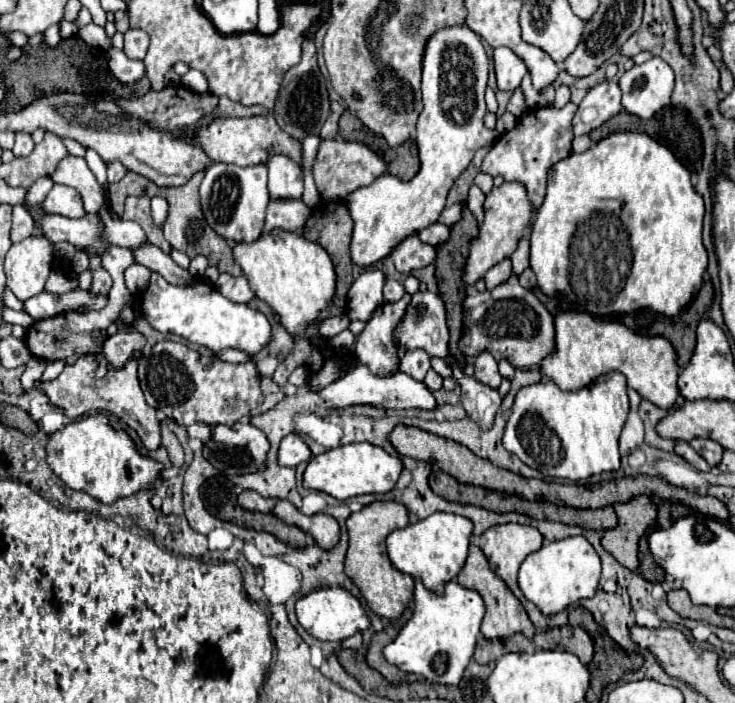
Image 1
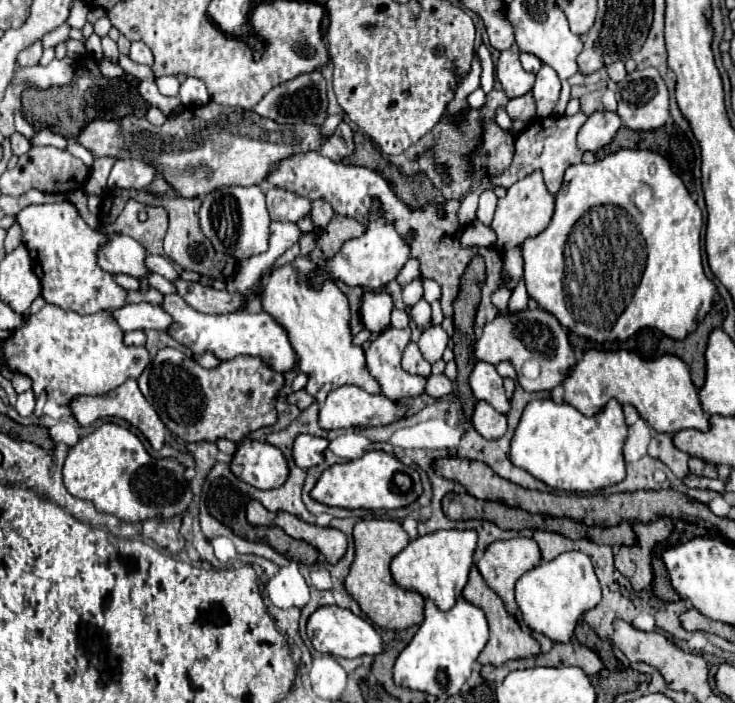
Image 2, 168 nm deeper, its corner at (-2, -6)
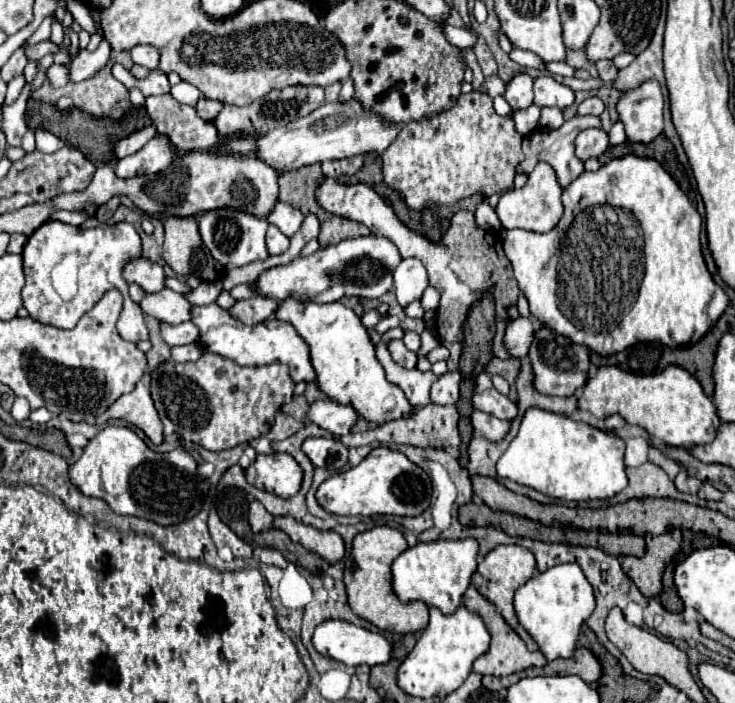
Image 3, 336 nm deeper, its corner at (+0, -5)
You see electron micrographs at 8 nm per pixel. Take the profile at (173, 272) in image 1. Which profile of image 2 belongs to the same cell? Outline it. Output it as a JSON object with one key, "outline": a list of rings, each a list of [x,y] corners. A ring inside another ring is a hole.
{"outline":[[[182,277],[172,281],[172,285],[188,305],[192,305],[202,313],[232,313],[242,309],[242,299],[238,293],[216,291],[214,287],[204,287],[200,283],[184,281]]]}

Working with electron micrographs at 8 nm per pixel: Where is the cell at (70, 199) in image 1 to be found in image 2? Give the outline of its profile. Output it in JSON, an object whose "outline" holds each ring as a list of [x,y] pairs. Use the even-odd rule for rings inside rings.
{"outline":[[[60,201],[30,205],[22,209],[16,219],[24,231],[24,245],[28,251],[36,253],[36,259],[42,267],[42,297],[46,303],[76,311],[80,315],[112,311],[114,307],[126,305],[126,291],[116,285],[112,275],[102,271],[96,263],[98,247],[106,241],[104,235],[84,223],[74,203]]]}

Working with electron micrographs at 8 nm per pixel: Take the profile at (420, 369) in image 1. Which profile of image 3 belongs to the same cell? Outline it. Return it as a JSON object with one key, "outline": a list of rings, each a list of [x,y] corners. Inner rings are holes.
{"outline":[[[390,340],[388,344],[388,350],[390,350],[390,356],[392,356],[392,360],[396,362],[396,364],[400,364],[400,366],[404,366],[404,368],[414,368],[416,366],[416,354],[414,352],[410,352],[406,346],[404,346],[404,342],[402,340]]]}

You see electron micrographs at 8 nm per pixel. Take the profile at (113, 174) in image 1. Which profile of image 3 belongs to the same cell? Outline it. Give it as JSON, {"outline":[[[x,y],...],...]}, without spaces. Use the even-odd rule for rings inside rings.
{"outline":[[[158,134],[136,154],[122,158],[116,164],[116,176],[120,178],[132,178],[142,174],[156,174],[160,170],[166,170],[170,162],[176,158],[176,148],[172,146],[170,138],[166,134]]]}

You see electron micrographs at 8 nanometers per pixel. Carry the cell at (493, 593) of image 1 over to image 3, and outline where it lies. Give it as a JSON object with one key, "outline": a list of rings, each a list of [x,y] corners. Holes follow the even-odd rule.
{"outline":[[[470,586],[470,588],[466,590],[466,594],[464,594],[464,606],[466,606],[470,612],[478,614],[478,616],[484,620],[484,624],[486,624],[490,636],[492,636],[490,650],[474,662],[474,672],[478,672],[478,674],[482,674],[482,676],[486,676],[486,674],[490,674],[490,676],[508,676],[508,674],[526,670],[526,668],[530,668],[530,666],[544,666],[544,664],[546,664],[546,658],[544,658],[540,652],[530,652],[530,650],[526,648],[526,644],[520,640],[520,636],[518,636],[518,634],[504,622],[504,618],[498,614],[498,610],[494,608],[494,604],[490,604],[484,596],[480,596],[474,586]]]}

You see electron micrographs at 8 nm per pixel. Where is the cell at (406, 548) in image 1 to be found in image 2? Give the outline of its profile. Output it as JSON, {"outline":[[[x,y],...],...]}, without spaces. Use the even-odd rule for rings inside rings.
{"outline":[[[448,529],[448,531],[434,531],[430,535],[422,535],[418,539],[412,539],[390,563],[390,571],[394,581],[402,589],[418,591],[422,597],[432,599],[438,609],[448,611],[456,599],[460,597],[468,573],[472,567],[472,555],[476,549],[476,531],[458,531],[458,529]]]}

